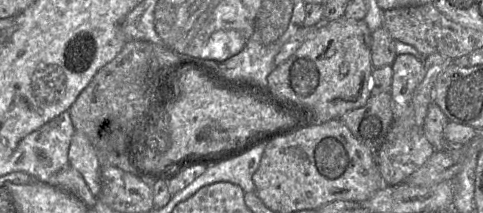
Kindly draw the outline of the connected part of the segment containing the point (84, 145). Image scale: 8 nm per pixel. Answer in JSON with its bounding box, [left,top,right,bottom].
[68,133,101,197]

